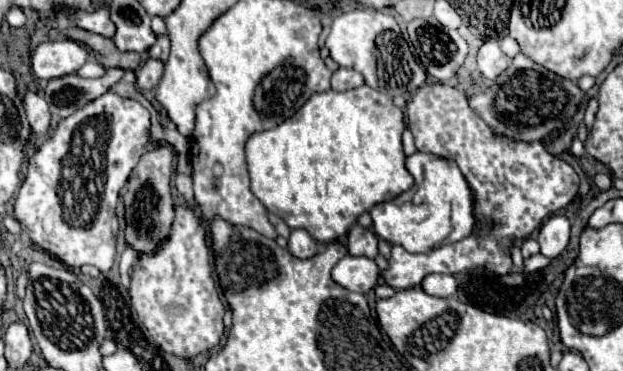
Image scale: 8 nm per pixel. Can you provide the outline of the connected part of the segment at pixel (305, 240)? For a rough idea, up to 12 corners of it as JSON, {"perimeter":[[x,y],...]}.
{"perimeter":[[304,229],[288,237],[288,251],[298,259],[318,253],[318,243]]}

